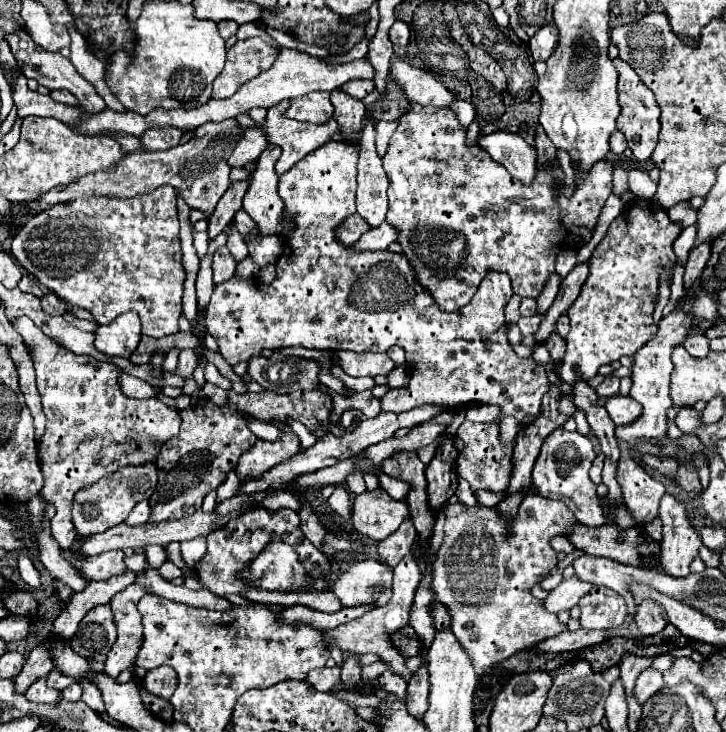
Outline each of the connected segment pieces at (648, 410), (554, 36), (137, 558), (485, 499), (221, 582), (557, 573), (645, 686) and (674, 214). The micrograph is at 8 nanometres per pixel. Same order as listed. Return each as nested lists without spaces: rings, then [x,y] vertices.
[[[679,304],[669,316],[663,316],[659,320],[657,334],[645,346],[641,346],[637,350],[637,354],[633,356],[633,368],[631,368],[633,386],[631,386],[629,396],[643,406],[643,412],[633,424],[615,428],[617,438],[627,442],[631,448],[635,448],[639,444],[639,438],[661,440],[667,432],[667,416],[665,414],[667,414],[667,408],[673,406],[673,402],[669,400],[669,376],[671,376],[671,370],[673,370],[671,352],[673,352],[673,348],[677,348],[685,342],[685,336],[689,334],[689,330],[693,326],[691,322],[693,322],[693,318],[687,312],[683,312],[681,304]]]
[[[551,22],[551,24],[545,24],[531,40],[529,40],[529,50],[531,50],[531,56],[535,60],[547,60],[555,46],[557,46],[557,40],[559,40],[559,34],[557,34],[557,26]]]
[[[135,554],[130,557],[125,557],[124,562],[127,568],[134,572],[141,572],[148,568],[145,554]]]
[[[473,492],[473,496],[477,498],[477,502],[481,504],[481,506],[497,506],[497,504],[501,504],[501,500],[505,500],[505,496],[507,496],[507,492]]]
[[[255,508],[255,510],[249,510],[249,512],[233,518],[225,528],[219,528],[219,530],[211,532],[207,536],[207,552],[193,566],[193,570],[197,572],[197,576],[203,582],[203,586],[207,586],[217,596],[241,594],[249,586],[245,582],[241,582],[241,580],[235,580],[235,574],[239,570],[247,568],[249,560],[253,560],[271,540],[283,540],[283,542],[291,544],[295,548],[295,552],[299,554],[299,560],[305,564],[305,568],[309,568],[311,576],[327,574],[327,580],[329,580],[329,576],[331,576],[329,560],[321,554],[319,548],[315,548],[309,540],[305,540],[303,532],[299,530],[299,516],[297,516],[297,512],[287,510],[287,508],[281,508],[277,512],[269,512],[265,508]]]
[[[554,568],[553,571],[551,572],[551,576],[549,576],[547,579],[541,581],[539,585],[544,590],[551,591],[552,589],[557,587],[559,585],[559,583],[561,583],[562,574],[563,574],[562,570]]]
[[[647,668],[639,674],[637,684],[635,684],[635,698],[639,700],[639,704],[643,704],[647,698],[651,698],[655,692],[659,692],[663,688],[663,674],[659,670]]]
[[[689,202],[677,204],[667,212],[669,212],[669,218],[673,218],[675,222],[681,222],[685,226],[691,226],[691,224],[697,222],[697,208],[693,208]]]

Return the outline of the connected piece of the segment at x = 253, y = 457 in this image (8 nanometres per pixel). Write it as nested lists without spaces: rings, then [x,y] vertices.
[[[291,430],[283,432],[279,436],[279,440],[275,440],[275,442],[257,440],[257,444],[253,444],[253,448],[249,448],[249,452],[245,452],[245,456],[241,456],[241,460],[235,468],[237,476],[239,478],[259,478],[263,472],[267,472],[275,464],[297,454],[299,444],[301,442],[299,442],[297,434]]]

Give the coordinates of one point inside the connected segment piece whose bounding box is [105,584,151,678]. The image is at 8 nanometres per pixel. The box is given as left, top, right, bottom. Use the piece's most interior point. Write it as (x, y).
(122, 655)

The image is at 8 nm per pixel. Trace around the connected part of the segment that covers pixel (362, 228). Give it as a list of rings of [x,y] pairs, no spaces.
[[[357,214],[347,216],[339,226],[337,226],[337,240],[341,240],[341,244],[345,246],[353,246],[353,242],[357,242],[357,238],[361,238],[361,234],[365,234],[369,230],[369,226],[365,224],[365,220]]]

